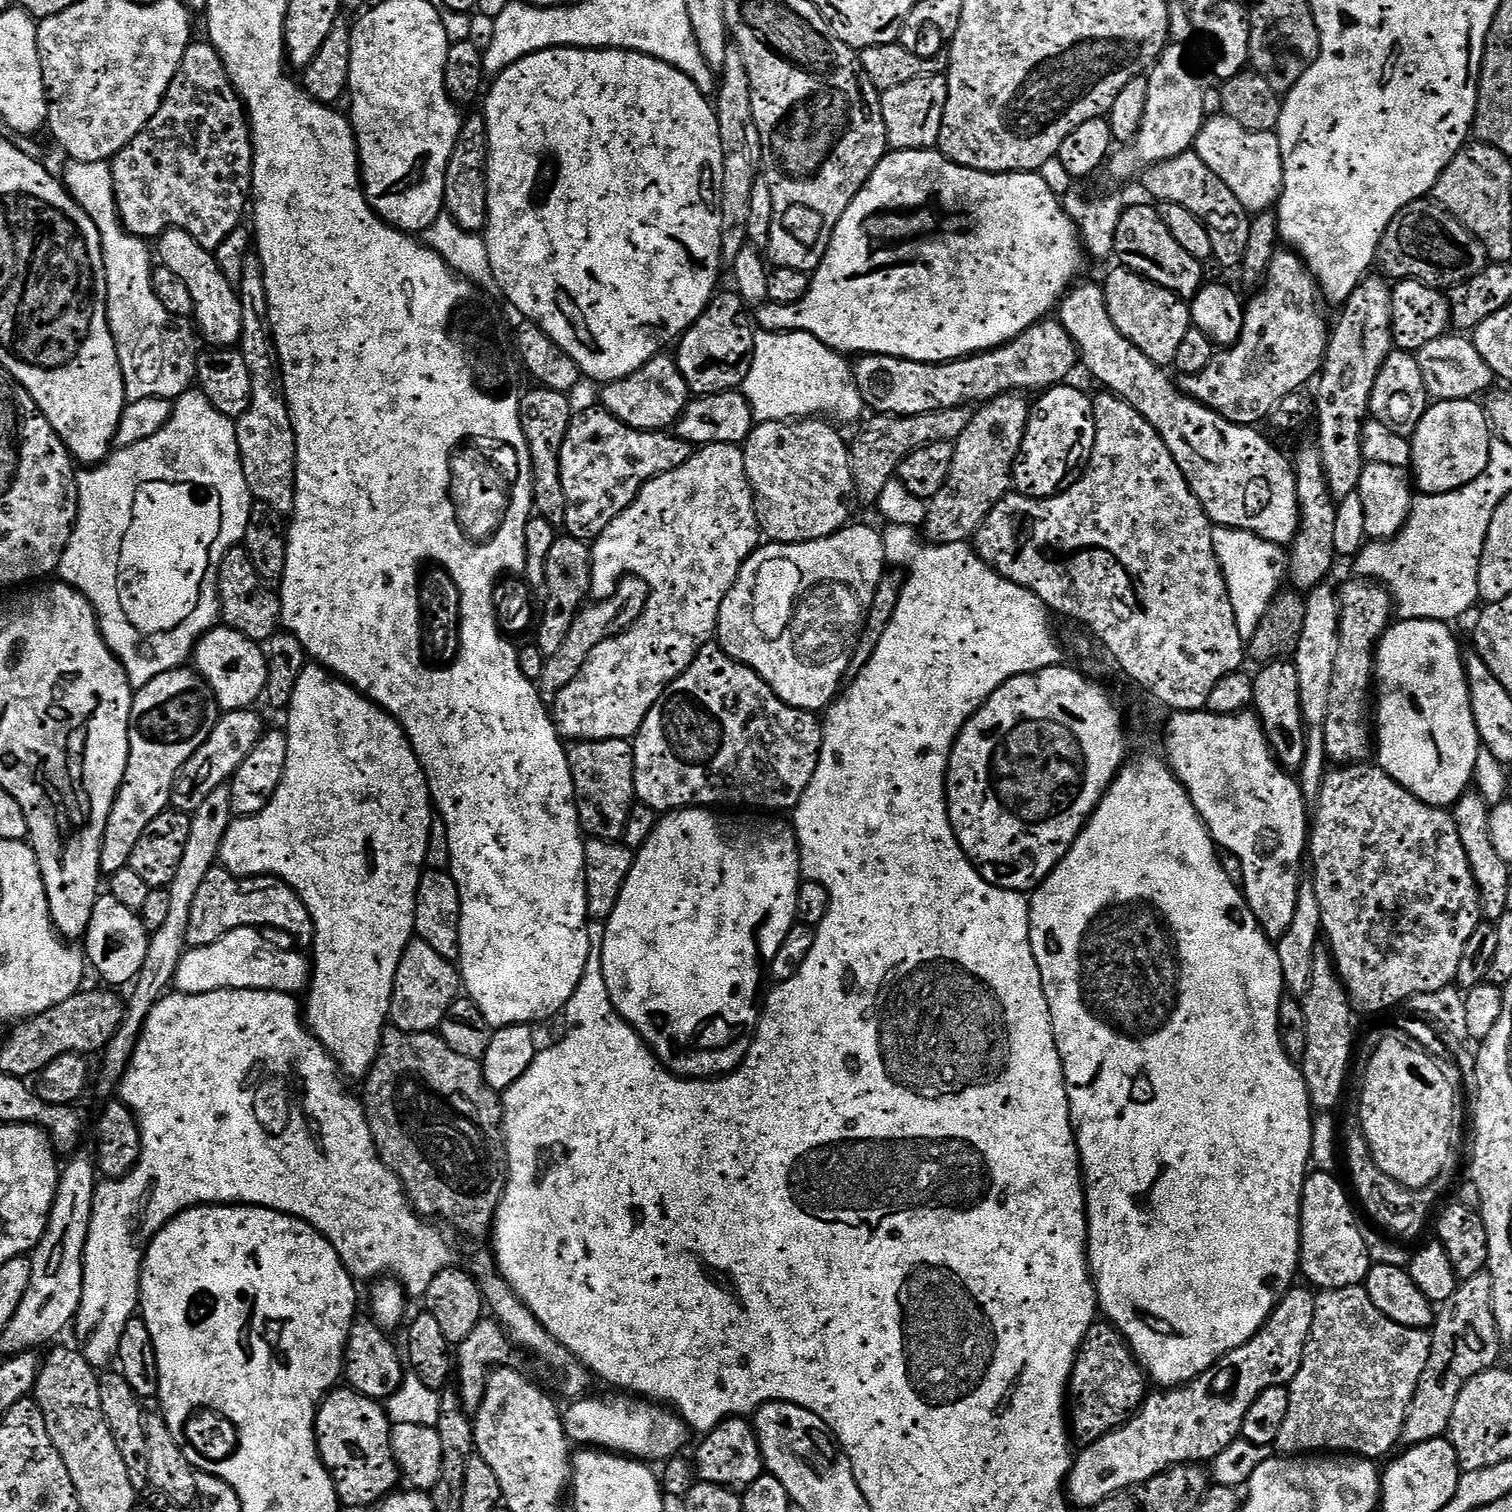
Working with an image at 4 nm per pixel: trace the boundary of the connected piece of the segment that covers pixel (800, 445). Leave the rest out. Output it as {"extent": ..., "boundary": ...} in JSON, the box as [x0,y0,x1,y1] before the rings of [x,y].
{"extent":[744,418,853,544],"boundary":[[[820,418],[766,420],[757,423],[744,441],[746,474],[756,497],[756,520],[769,541],[778,544],[801,544],[821,540],[839,532],[849,523],[848,496],[853,495],[852,458],[849,445]]]}

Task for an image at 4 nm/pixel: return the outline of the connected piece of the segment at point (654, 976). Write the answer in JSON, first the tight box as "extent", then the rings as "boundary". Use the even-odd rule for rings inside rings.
{"extent":[602,806,802,1080],"boundary":[[[697,806],[697,807],[694,807],[694,808],[681,808],[681,809],[680,809],[680,811],[679,811],[679,812],[669,812],[669,813],[667,813],[667,814],[664,814],[664,815],[661,815],[661,816],[660,816],[660,817],[659,817],[659,819],[657,819],[657,821],[656,821],[656,829],[655,829],[655,830],[654,830],[654,831],[653,831],[653,832],[652,832],[652,833],[651,833],[651,834],[650,834],[650,838],[646,838],[646,842],[645,842],[645,843],[644,843],[644,845],[642,845],[642,846],[641,846],[641,847],[640,847],[640,848],[639,848],[639,850],[638,850],[638,851],[637,851],[637,852],[636,852],[636,853],[635,853],[635,856],[634,856],[634,859],[633,859],[633,861],[632,861],[632,869],[631,869],[631,870],[630,870],[630,874],[629,874],[629,875],[628,875],[628,877],[627,877],[627,878],[626,878],[626,882],[625,882],[625,883],[624,883],[624,889],[623,889],[623,890],[622,890],[622,894],[621,894],[621,895],[620,895],[620,897],[619,897],[619,898],[618,898],[618,906],[614,906],[614,914],[610,914],[610,915],[609,915],[609,916],[608,916],[608,919],[607,919],[607,921],[606,921],[606,923],[605,923],[605,924],[604,924],[604,945],[603,945],[603,946],[602,946],[602,970],[603,970],[603,971],[604,971],[604,977],[605,977],[605,978],[606,978],[606,986],[607,986],[607,987],[608,987],[608,993],[609,993],[609,994],[610,994],[610,1002],[611,1002],[611,1003],[612,1003],[612,1004],[613,1004],[613,1005],[614,1005],[614,1007],[616,1007],[616,1011],[617,1011],[617,1012],[619,1012],[619,1013],[620,1013],[620,1017],[621,1017],[621,1018],[623,1018],[623,1020],[624,1020],[624,1021],[626,1021],[626,1022],[627,1022],[627,1024],[631,1024],[631,1025],[632,1025],[632,1027],[633,1027],[633,1028],[635,1028],[635,1030],[636,1030],[636,1033],[637,1033],[637,1034],[639,1034],[639,1036],[640,1036],[640,1037],[642,1037],[642,1039],[643,1039],[643,1040],[644,1040],[644,1041],[646,1041],[646,1042],[647,1042],[647,1044],[648,1044],[648,1046],[649,1046],[649,1048],[651,1048],[651,1049],[652,1049],[652,1053],[654,1053],[654,1054],[655,1054],[655,1055],[656,1055],[656,1056],[657,1056],[657,1058],[658,1058],[658,1059],[659,1059],[659,1060],[663,1060],[663,1062],[664,1062],[664,1066],[665,1066],[665,1068],[668,1068],[668,1069],[669,1069],[669,1070],[670,1070],[670,1071],[672,1071],[672,1072],[673,1072],[673,1073],[674,1073],[674,1075],[676,1075],[676,1076],[683,1076],[683,1077],[685,1077],[685,1078],[691,1078],[691,1079],[694,1079],[694,1080],[707,1080],[707,1079],[709,1079],[709,1078],[715,1078],[715,1077],[717,1077],[717,1076],[727,1076],[727,1075],[728,1075],[728,1073],[729,1073],[729,1072],[735,1072],[735,1071],[736,1071],[736,1067],[737,1067],[737,1066],[738,1066],[738,1065],[739,1065],[739,1064],[741,1064],[741,1063],[742,1063],[742,1062],[743,1062],[743,1060],[744,1060],[744,1059],[745,1059],[745,1058],[746,1058],[746,1054],[747,1054],[747,1053],[748,1053],[748,1051],[749,1051],[749,1050],[750,1050],[750,1046],[751,1046],[751,1045],[752,1045],[752,1039],[753,1039],[753,1038],[755,1038],[755,1037],[756,1037],[756,1024],[757,1024],[757,1023],[758,1023],[758,1022],[759,1022],[759,1020],[760,1020],[760,1013],[761,1013],[761,1009],[760,1009],[760,1008],[759,1008],[759,1007],[758,1007],[758,1000],[757,1000],[757,1004],[756,1004],[756,995],[758,995],[758,994],[759,994],[759,992],[760,992],[760,952],[764,952],[764,960],[765,960],[765,961],[768,961],[768,962],[771,962],[771,960],[772,960],[772,959],[773,959],[773,958],[774,958],[774,954],[778,954],[778,950],[779,950],[779,949],[780,949],[780,947],[781,947],[781,946],[782,946],[782,942],[786,942],[786,934],[787,934],[787,933],[788,933],[788,932],[789,932],[789,930],[791,930],[791,929],[792,929],[792,925],[793,925],[793,924],[795,924],[795,923],[797,923],[797,920],[798,920],[798,917],[797,917],[797,915],[796,915],[796,911],[797,911],[797,910],[798,910],[798,894],[799,894],[799,893],[800,893],[800,885],[801,885],[801,883],[802,883],[802,873],[801,873],[801,871],[800,871],[800,844],[799,844],[799,843],[798,843],[798,842],[797,842],[797,840],[796,840],[796,829],[795,829],[795,828],[793,828],[793,827],[792,827],[792,825],[791,825],[791,823],[789,823],[789,821],[788,821],[788,820],[787,820],[787,819],[784,819],[784,818],[768,818],[768,819],[772,819],[772,820],[735,820],[735,818],[734,818],[734,817],[732,817],[732,816],[719,816],[719,814],[718,814],[718,813],[716,813],[716,812],[719,812],[719,811],[716,811],[716,810],[709,810],[709,809],[708,809],[708,808],[707,808],[707,807],[704,807],[704,806]]]}

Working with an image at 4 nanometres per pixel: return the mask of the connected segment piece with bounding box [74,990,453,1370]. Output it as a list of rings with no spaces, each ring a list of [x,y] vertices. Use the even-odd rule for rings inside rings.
[[[214,990],[210,994],[186,994],[173,991],[166,994],[152,1008],[140,1040],[136,1044],[136,1052],[124,1071],[124,1078],[118,1085],[119,1099],[135,1112],[140,1123],[140,1136],[143,1138],[140,1147],[140,1158],[130,1174],[121,1180],[105,1179],[97,1183],[94,1194],[94,1214],[91,1218],[90,1234],[86,1240],[84,1251],[84,1285],[82,1286],[82,1302],[76,1314],[74,1329],[84,1336],[82,1351],[84,1357],[97,1370],[104,1370],[113,1363],[118,1342],[122,1342],[122,1330],[126,1330],[126,1322],[137,1315],[140,1307],[140,1268],[144,1265],[144,1253],[149,1242],[166,1227],[179,1212],[195,1208],[202,1204],[253,1204],[256,1208],[269,1208],[281,1212],[284,1216],[293,1216],[305,1220],[325,1236],[334,1246],[338,1258],[346,1266],[346,1270],[357,1281],[375,1281],[377,1278],[392,1277],[400,1281],[409,1297],[424,1298],[428,1287],[440,1271],[453,1263],[452,1248],[448,1240],[439,1232],[435,1223],[421,1218],[414,1211],[412,1203],[404,1193],[402,1182],[382,1162],[376,1144],[370,1134],[368,1115],[359,1095],[351,1096],[343,1084],[341,1073],[336,1066],[336,1059],[316,1041],[308,1031],[301,1005],[296,1005],[297,997],[287,992],[267,992],[266,990]]]

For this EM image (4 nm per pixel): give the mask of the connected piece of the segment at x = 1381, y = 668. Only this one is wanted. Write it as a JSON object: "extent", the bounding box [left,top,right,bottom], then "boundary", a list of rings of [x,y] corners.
{"extent":[1374,619,1482,809],"boundary":[[[1397,619],[1380,638],[1376,645],[1374,657],[1374,756],[1387,776],[1394,778],[1410,794],[1414,794],[1422,802],[1432,804],[1436,808],[1447,809],[1456,803],[1473,783],[1474,766],[1478,762],[1478,754],[1482,751],[1480,735],[1474,726],[1474,714],[1470,710],[1470,690],[1468,689],[1468,672],[1464,668],[1465,653],[1460,653],[1460,644],[1456,636],[1440,620],[1400,620]]]}

